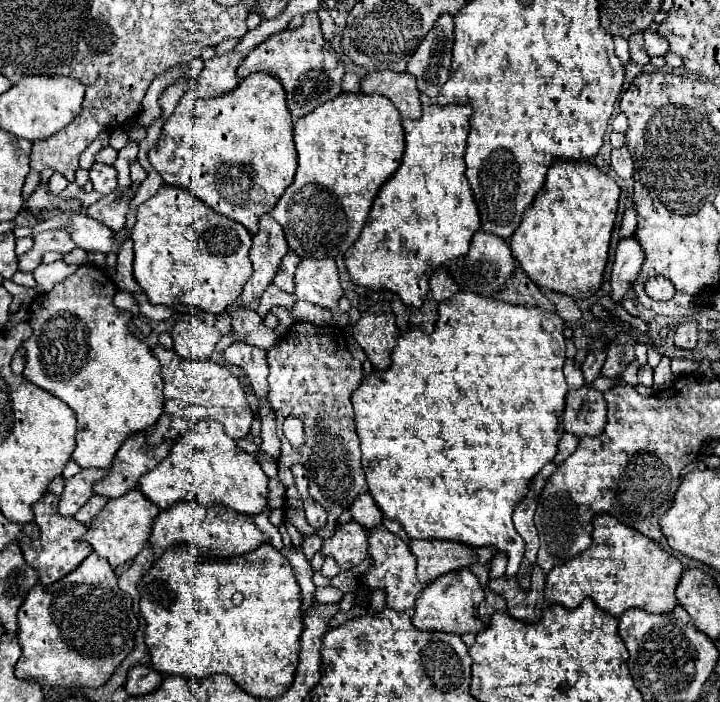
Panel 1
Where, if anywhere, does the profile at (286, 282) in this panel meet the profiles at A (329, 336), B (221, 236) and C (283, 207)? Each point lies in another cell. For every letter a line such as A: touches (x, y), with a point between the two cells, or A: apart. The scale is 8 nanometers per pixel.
A: apart
B: apart
C: touches (295, 252)

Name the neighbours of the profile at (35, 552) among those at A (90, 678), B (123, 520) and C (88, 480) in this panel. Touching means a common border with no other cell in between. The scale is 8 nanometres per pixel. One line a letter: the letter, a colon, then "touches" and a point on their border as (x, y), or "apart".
A: touches (64, 575)
B: touches (86, 542)
C: touches (60, 513)

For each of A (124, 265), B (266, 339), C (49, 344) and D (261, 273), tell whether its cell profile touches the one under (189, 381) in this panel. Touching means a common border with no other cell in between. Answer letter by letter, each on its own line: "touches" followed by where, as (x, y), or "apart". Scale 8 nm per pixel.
A: apart
B: apart
C: touches (162, 387)
D: apart

